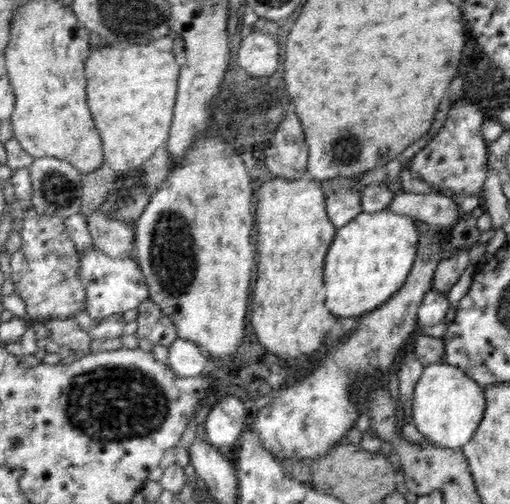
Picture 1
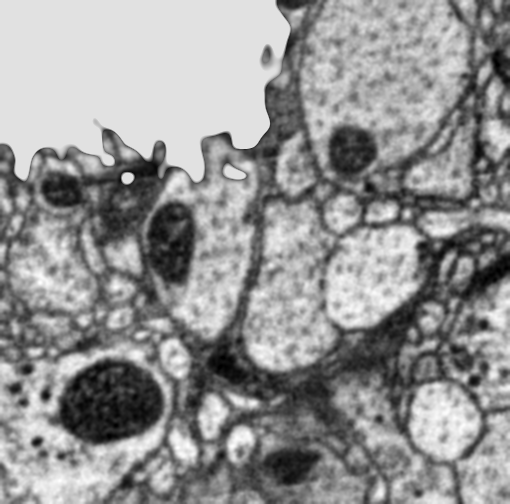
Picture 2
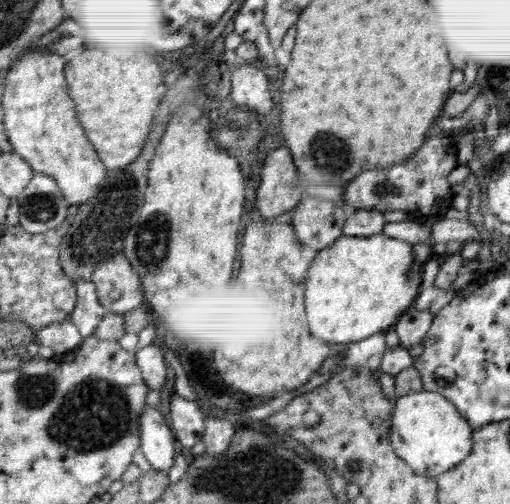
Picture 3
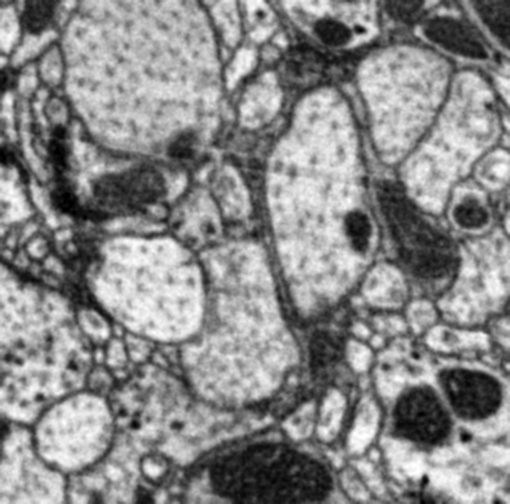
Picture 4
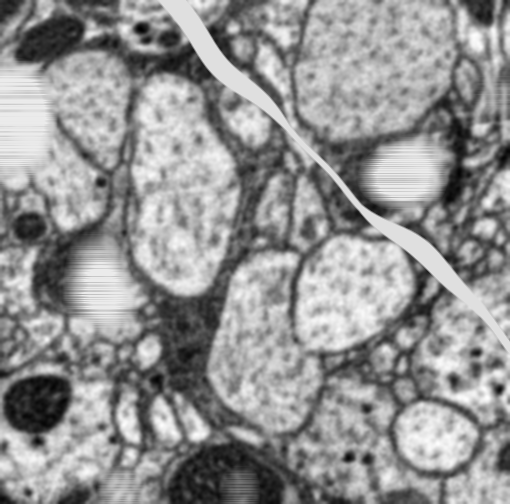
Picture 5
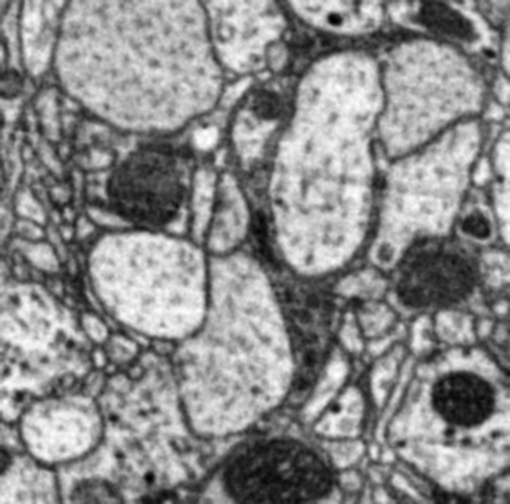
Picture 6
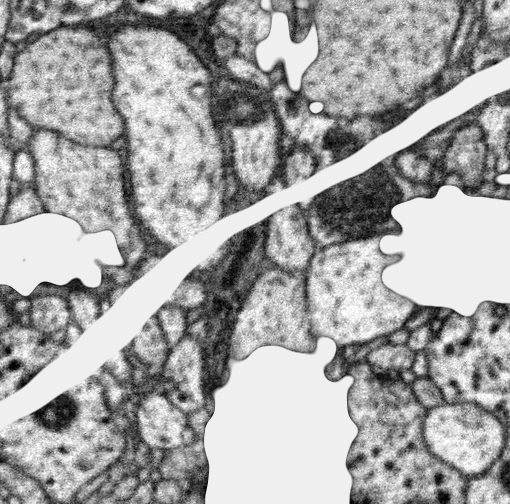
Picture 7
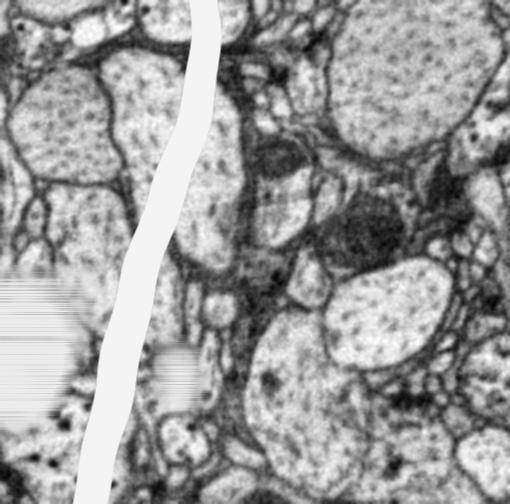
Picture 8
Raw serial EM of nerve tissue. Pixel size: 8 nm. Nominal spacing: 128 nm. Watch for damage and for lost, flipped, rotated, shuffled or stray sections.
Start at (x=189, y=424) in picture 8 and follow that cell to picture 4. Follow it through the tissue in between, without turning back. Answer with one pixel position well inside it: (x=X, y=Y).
(x=330, y=414)

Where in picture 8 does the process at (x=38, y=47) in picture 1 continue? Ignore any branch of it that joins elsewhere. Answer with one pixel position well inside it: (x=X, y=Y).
(x=97, y=268)

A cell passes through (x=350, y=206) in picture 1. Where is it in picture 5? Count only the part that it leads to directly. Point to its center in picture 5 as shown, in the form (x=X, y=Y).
(x=312, y=222)

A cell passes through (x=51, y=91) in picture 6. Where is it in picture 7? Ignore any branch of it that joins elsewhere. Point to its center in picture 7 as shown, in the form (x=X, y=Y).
(x=467, y=155)

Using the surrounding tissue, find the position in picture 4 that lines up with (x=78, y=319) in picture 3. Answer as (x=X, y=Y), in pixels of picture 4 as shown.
(x=431, y=319)

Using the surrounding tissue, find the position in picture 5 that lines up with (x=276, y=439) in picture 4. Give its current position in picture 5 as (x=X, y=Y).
(x=224, y=447)

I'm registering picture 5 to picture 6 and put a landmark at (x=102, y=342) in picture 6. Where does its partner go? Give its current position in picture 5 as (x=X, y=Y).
(x=400, y=348)

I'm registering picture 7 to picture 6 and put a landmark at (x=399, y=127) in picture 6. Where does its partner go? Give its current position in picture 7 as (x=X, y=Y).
(x=105, y=119)

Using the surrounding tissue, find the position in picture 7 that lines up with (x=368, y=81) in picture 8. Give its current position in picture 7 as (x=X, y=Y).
(x=333, y=37)

